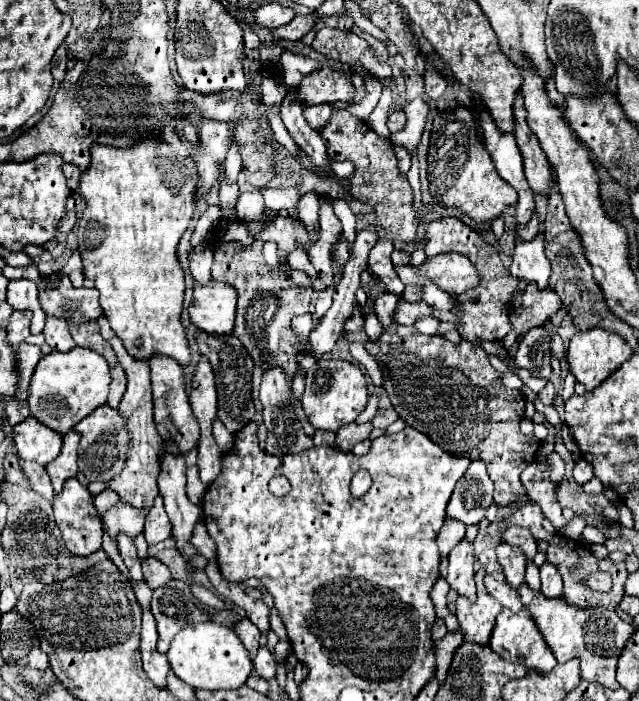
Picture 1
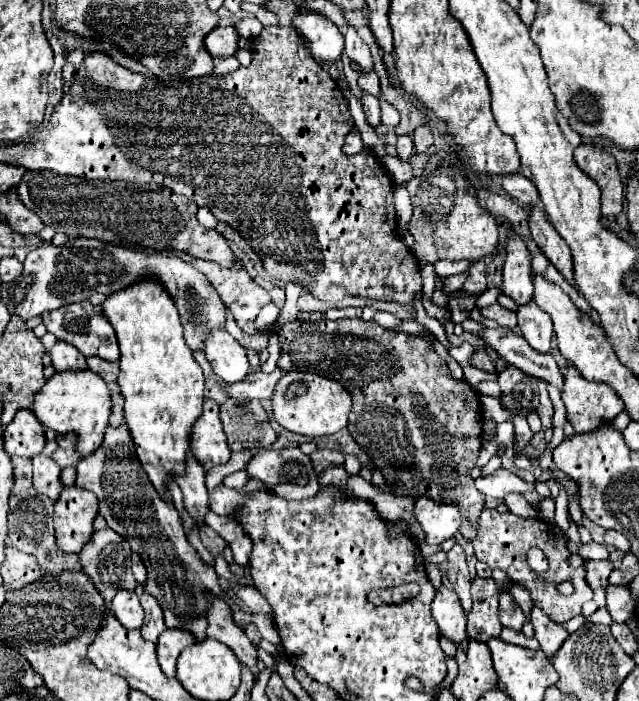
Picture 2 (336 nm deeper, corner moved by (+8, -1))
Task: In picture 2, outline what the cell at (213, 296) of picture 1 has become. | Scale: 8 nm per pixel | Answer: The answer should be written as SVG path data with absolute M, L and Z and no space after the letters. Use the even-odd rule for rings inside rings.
M216 331L216 335L208 337L206 359L210 361L214 373L226 383L236 383L248 373L246 351L228 331Z

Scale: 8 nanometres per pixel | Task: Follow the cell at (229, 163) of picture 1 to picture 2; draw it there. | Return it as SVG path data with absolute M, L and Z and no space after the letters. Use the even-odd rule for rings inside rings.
M200 207L196 214L196 218L201 225L207 228L214 229L218 224L218 220L214 217L208 207Z

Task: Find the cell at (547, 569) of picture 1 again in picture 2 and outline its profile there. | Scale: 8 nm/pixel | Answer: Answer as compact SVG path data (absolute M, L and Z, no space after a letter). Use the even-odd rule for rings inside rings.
M532 611L532 625L536 631L536 639L540 643L540 649L548 655L548 661L552 663L554 653L560 649L564 639L568 639L568 631L562 625L552 623L548 615L544 615L542 611Z

